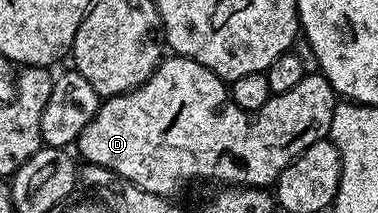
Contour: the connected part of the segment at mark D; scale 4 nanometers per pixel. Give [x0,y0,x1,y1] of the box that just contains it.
[79,56,337,196]

